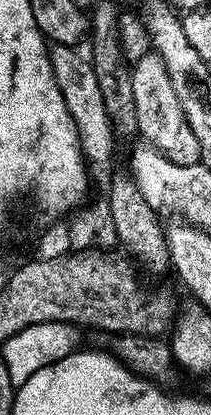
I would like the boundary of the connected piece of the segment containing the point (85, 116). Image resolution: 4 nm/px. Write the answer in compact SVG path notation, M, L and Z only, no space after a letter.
M53 45L48 52L54 78L58 80L58 88L66 100L66 108L76 125L76 133L80 136L80 146L84 150L85 159L92 162L108 162L112 158L112 138L114 127L108 119L106 108L102 104L102 91L98 89L98 76L94 76L94 68L87 57L79 54L76 46Z

